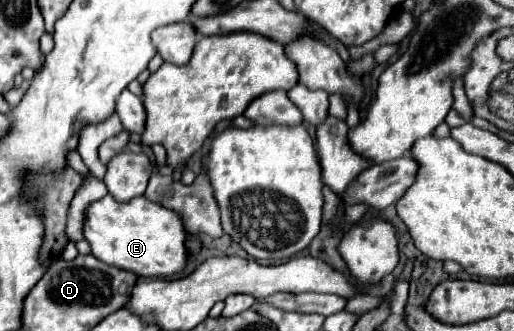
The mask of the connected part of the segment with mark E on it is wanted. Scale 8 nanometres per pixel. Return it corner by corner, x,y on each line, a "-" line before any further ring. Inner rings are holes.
109,194
85,208
83,236
101,262
131,270
143,278
167,278
181,272
187,264
185,228
175,212
167,212
161,204
137,196
129,202
117,202

